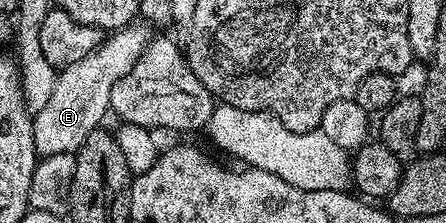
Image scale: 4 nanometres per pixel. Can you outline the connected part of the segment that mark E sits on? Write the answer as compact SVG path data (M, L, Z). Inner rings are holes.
M131 24L115 30L91 54L76 64L65 67L52 88L48 104L37 107L34 120L34 151L41 157L57 154L74 154L88 140L88 132L103 125L102 117L110 110L112 88L120 76L132 72L132 64L140 60L144 48L150 42L152 30L146 24Z

